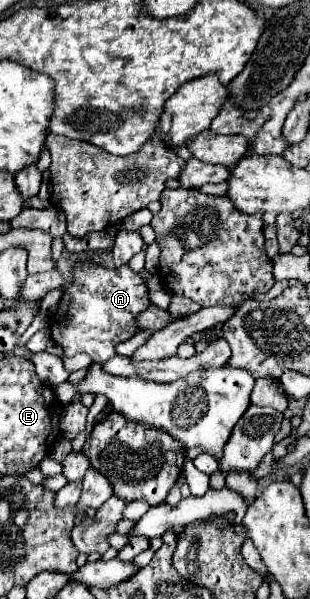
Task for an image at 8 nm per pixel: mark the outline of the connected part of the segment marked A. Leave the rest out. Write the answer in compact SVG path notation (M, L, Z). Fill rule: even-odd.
M77 260L73 276L73 282L63 288L59 306L49 318L51 338L63 348L65 356L85 352L93 358L93 362L103 364L117 354L115 346L119 342L129 340L139 330L135 318L151 304L147 286L127 264L109 270L89 260Z

